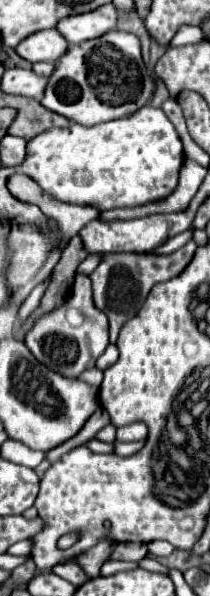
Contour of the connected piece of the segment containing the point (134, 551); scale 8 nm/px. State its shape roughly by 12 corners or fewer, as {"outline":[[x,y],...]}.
{"outline":[[118,543],[110,559],[140,561],[148,549],[142,543]]}

